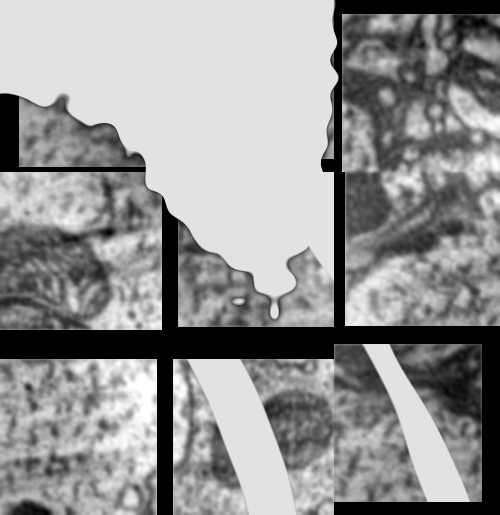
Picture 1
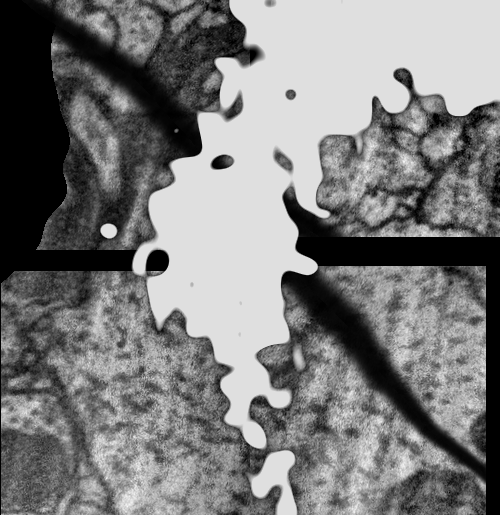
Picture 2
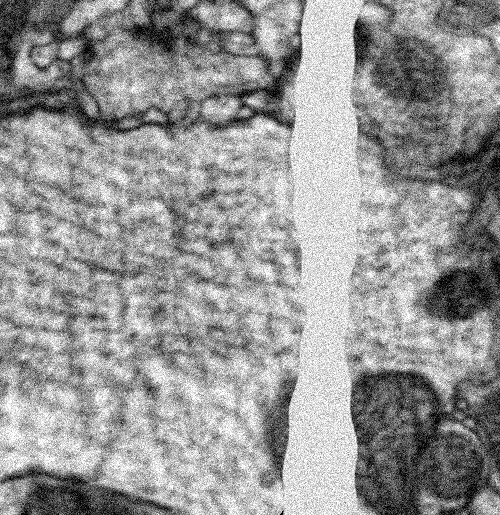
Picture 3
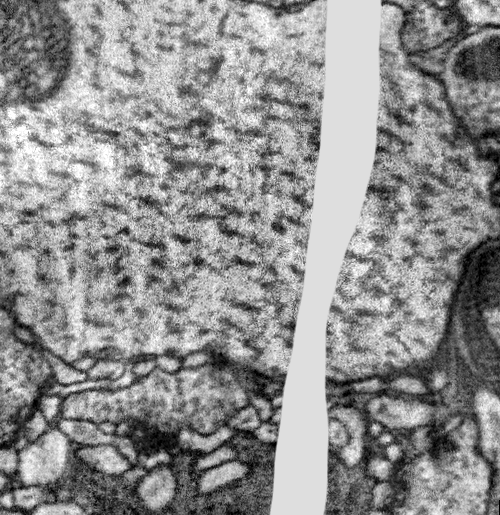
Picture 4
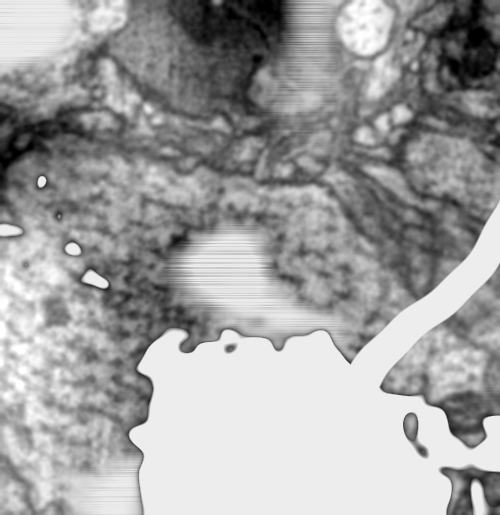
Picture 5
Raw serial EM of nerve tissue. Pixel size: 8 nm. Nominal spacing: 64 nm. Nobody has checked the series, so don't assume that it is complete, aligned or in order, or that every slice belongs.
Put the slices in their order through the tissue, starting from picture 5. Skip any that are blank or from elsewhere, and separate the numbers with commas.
5, 4, 3, 2, 1

